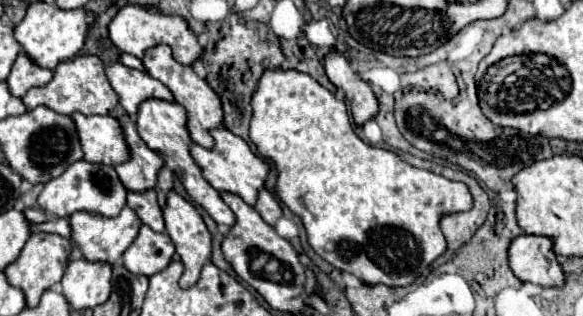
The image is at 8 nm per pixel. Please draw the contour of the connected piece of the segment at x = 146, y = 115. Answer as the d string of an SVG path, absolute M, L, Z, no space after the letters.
M147 99L139 105L139 113L137 113L137 131L141 135L141 139L147 143L149 149L153 149L155 153L159 153L165 161L165 165L183 181L185 191L189 193L189 197L199 203L219 225L227 225L233 227L235 225L235 215L229 209L229 205L221 199L219 191L215 191L207 179L203 177L201 167L193 161L189 147L191 147L191 137L187 131L187 111L177 105L177 103L169 103L169 101L161 101L161 99Z

